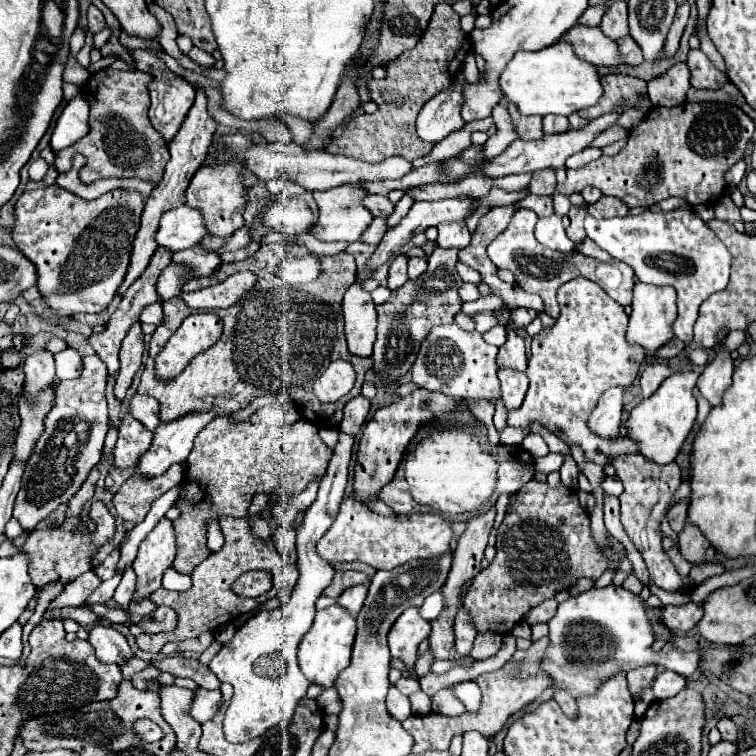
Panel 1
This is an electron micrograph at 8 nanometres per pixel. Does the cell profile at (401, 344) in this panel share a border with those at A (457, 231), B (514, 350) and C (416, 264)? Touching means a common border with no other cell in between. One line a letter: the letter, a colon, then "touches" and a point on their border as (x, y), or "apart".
A: touches (447, 248)
B: apart
C: touches (422, 272)

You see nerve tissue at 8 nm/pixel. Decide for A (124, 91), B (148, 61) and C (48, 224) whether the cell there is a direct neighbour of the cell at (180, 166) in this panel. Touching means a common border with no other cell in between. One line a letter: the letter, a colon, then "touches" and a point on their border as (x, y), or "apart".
A: touches (165, 165)
B: touches (184, 118)
C: touches (131, 249)

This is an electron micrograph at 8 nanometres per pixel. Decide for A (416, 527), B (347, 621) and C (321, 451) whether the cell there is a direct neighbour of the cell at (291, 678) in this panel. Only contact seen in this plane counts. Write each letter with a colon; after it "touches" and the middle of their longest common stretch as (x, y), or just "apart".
A: touches (325, 533)
B: touches (298, 648)
C: touches (327, 465)

